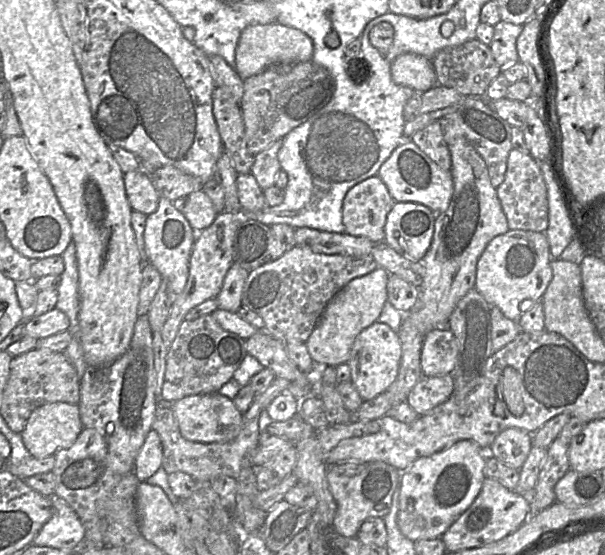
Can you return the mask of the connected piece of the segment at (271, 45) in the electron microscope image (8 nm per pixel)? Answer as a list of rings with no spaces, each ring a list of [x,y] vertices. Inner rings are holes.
[[[278,22],[252,24],[241,32],[235,51],[235,70],[244,80],[272,65],[310,61],[313,51],[312,39],[297,28],[282,25]]]

